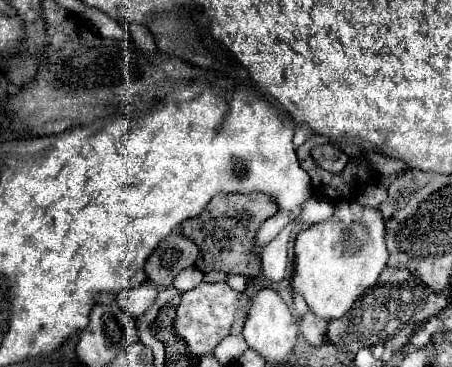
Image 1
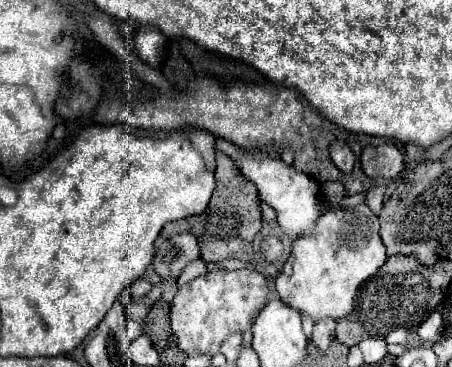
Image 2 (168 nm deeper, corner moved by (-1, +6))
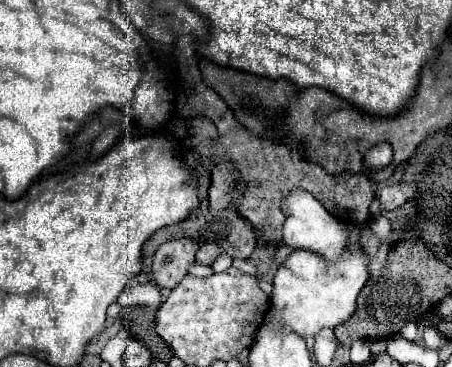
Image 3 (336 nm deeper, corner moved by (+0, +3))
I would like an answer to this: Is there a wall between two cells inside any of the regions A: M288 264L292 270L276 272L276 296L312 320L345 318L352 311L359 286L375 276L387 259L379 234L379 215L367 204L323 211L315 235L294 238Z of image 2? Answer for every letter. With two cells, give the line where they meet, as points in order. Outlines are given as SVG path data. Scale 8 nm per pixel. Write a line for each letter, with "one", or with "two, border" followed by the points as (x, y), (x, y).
A: one

